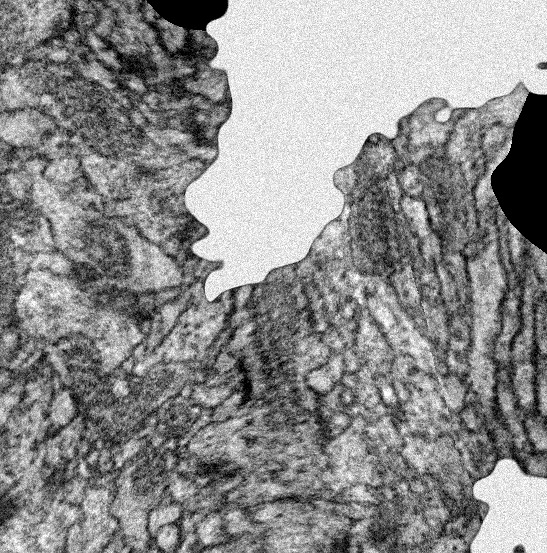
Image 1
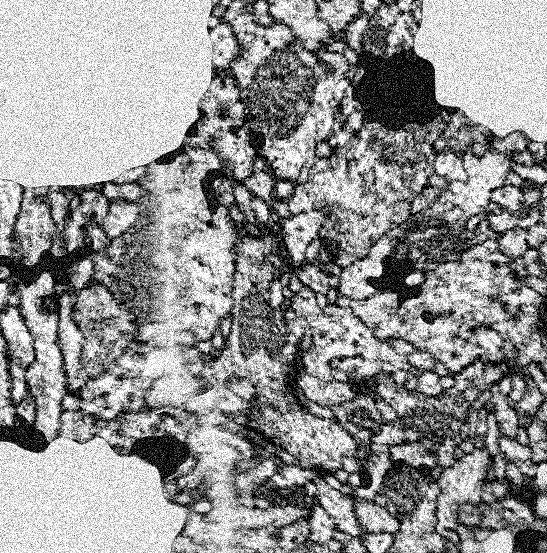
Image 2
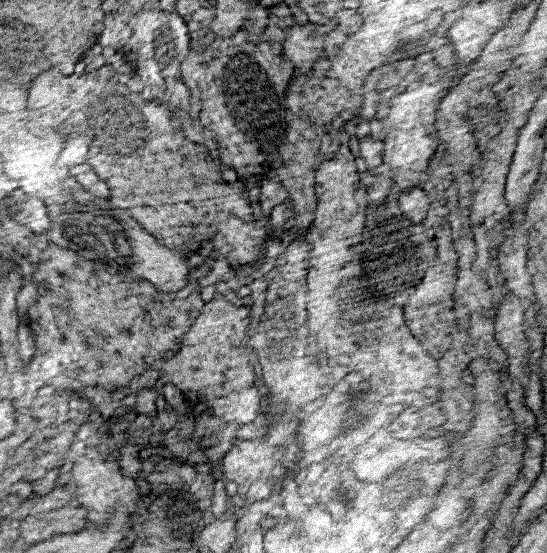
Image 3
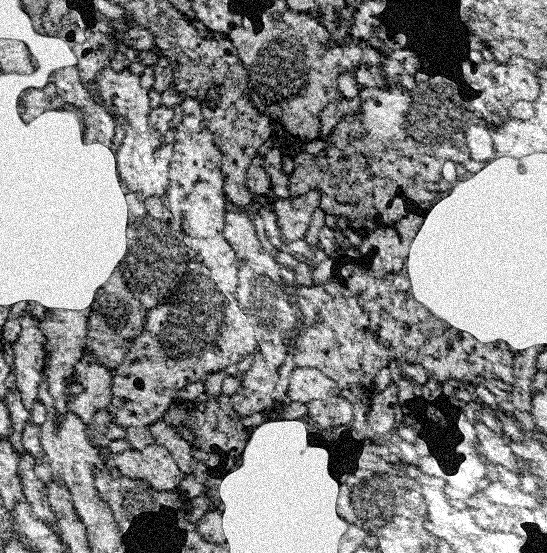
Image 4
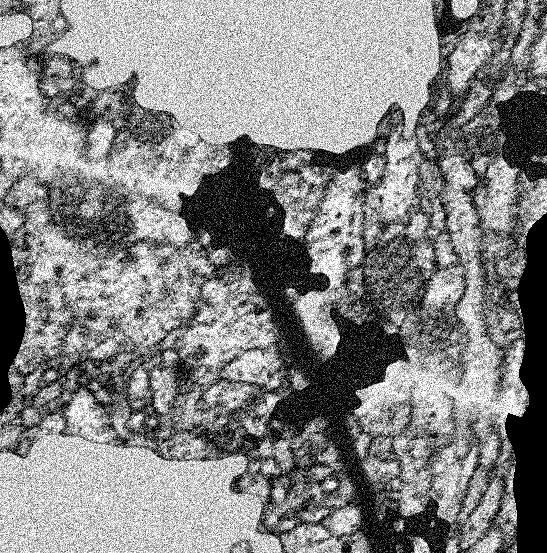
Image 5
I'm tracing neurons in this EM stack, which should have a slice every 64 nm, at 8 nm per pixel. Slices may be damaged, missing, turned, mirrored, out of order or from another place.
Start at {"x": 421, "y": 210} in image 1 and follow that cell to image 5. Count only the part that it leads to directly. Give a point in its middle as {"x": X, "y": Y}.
{"x": 418, "y": 223}

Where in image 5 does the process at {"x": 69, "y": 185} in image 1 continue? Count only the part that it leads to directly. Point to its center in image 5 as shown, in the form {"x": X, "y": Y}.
{"x": 100, "y": 136}

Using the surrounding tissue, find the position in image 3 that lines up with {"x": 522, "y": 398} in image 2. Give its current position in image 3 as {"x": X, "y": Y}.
{"x": 56, "y": 413}

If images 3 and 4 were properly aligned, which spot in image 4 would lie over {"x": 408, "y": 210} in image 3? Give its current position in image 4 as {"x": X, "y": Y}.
{"x": 139, "y": 214}

